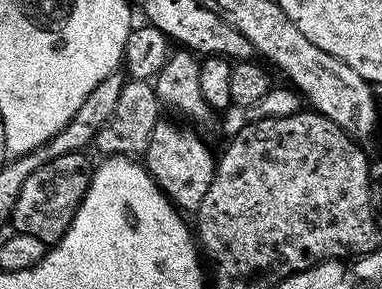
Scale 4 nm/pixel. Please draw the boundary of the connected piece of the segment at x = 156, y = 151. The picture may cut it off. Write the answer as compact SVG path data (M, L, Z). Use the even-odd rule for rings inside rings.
M160 121L156 125L154 138L149 141L148 149L141 159L155 184L180 211L198 211L215 176L217 155L216 152L211 152L210 145L197 132L190 131L187 127L178 127L175 123Z

